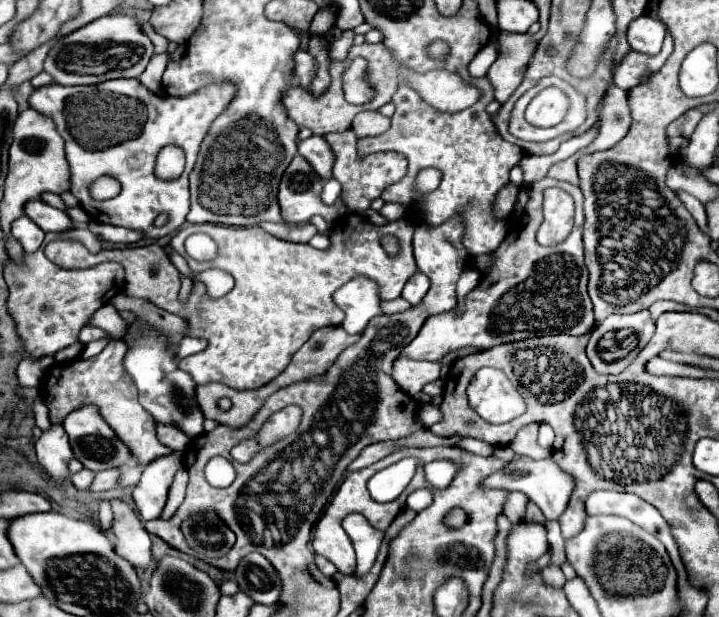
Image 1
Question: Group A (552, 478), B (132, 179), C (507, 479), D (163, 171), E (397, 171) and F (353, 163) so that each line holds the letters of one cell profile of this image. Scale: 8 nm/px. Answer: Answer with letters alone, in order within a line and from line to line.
A C
B
D
E F

